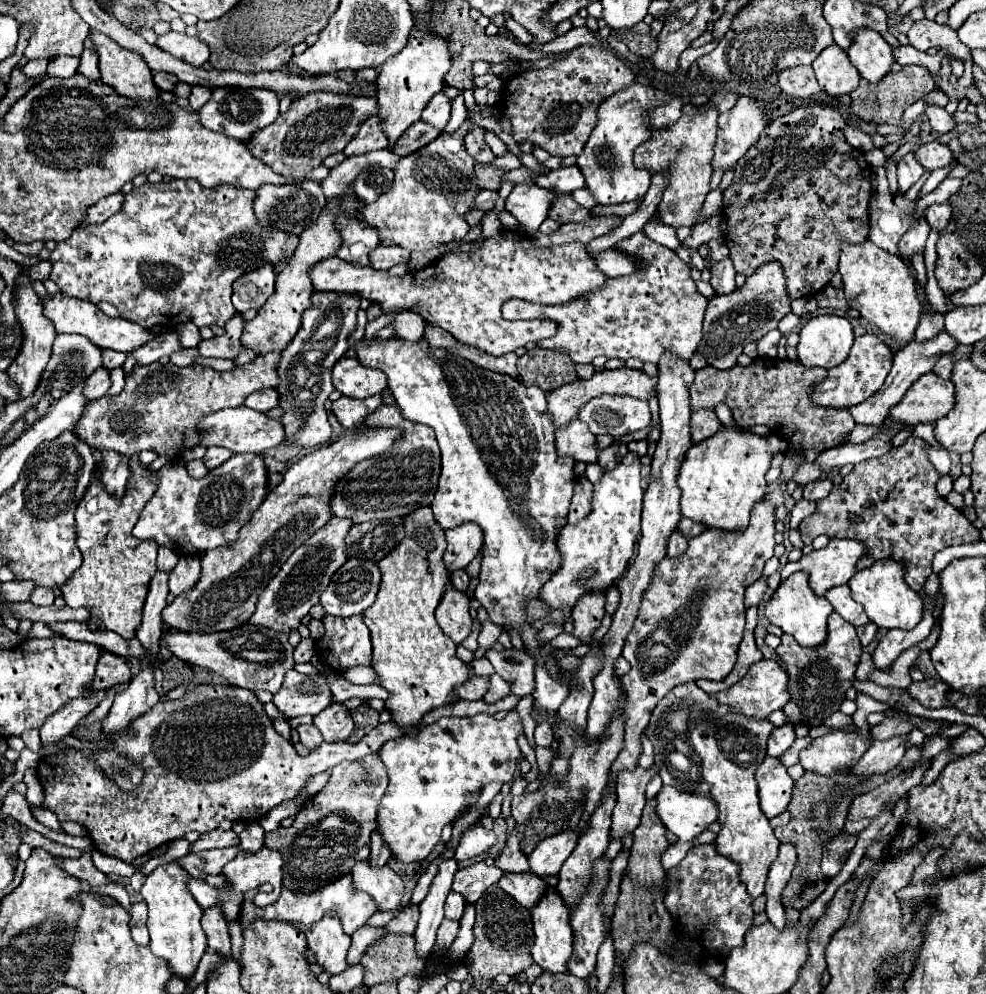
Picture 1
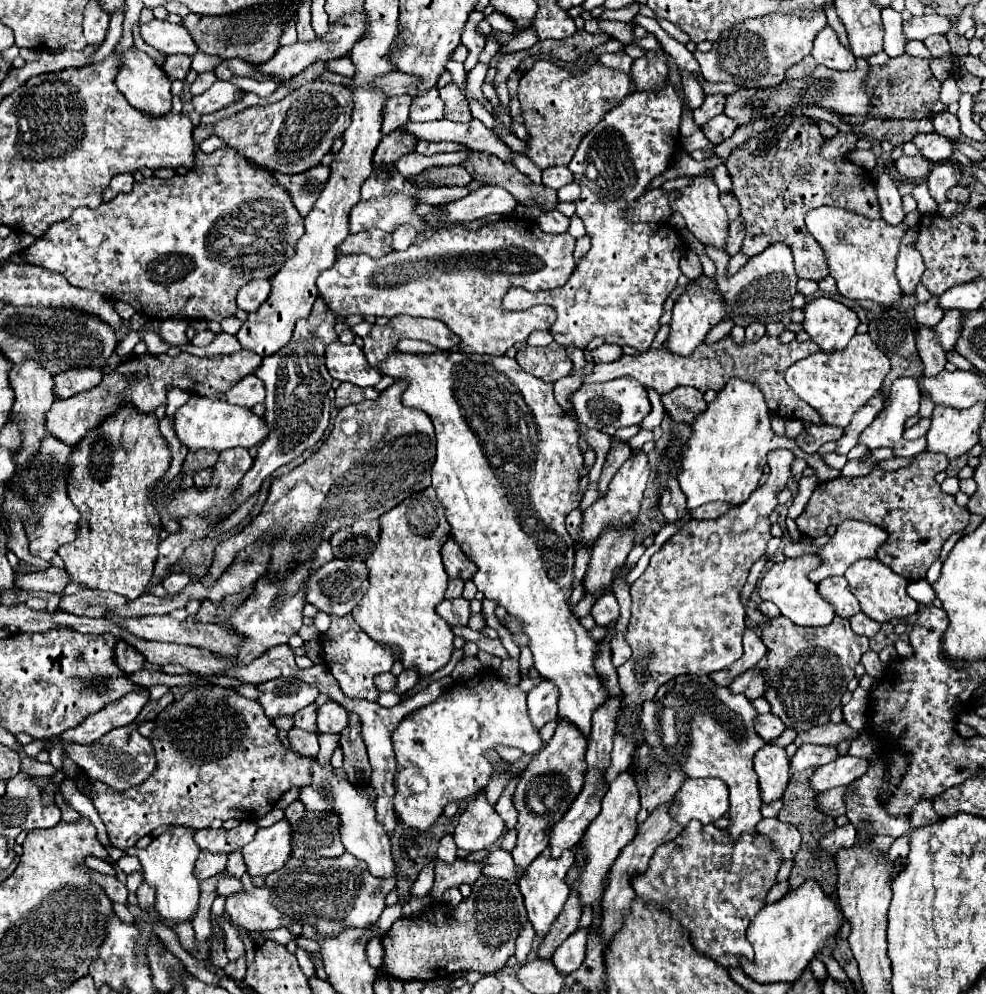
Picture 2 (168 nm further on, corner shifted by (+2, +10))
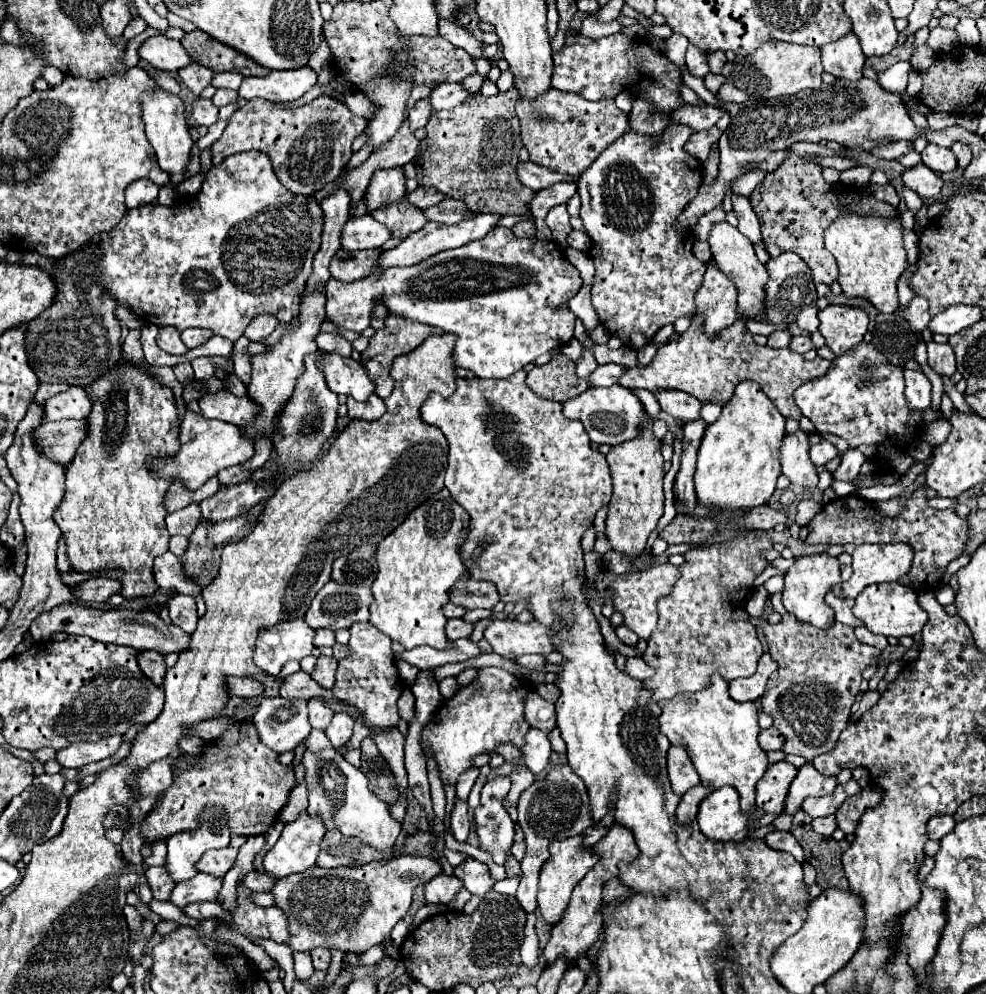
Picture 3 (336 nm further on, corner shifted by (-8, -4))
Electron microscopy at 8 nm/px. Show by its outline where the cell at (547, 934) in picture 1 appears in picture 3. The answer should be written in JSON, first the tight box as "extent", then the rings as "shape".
{"extent":[537,835,599,925],"shape":[[[575,835],[575,837],[567,837],[563,841],[553,841],[549,845],[549,859],[543,863],[541,867],[541,873],[539,873],[539,893],[537,893],[537,903],[541,907],[541,913],[543,917],[555,925],[569,899],[571,899],[571,893],[575,889],[575,885],[587,875],[587,871],[599,861],[599,855],[591,849],[591,847],[583,847],[583,835]]]}

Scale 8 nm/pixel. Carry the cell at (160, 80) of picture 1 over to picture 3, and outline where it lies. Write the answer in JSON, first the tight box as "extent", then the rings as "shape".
{"extent":[177,63,213,95],"shape":[[[189,63],[183,69],[177,71],[179,79],[185,83],[185,87],[189,87],[189,91],[193,91],[193,95],[201,95],[201,91],[211,83],[213,79],[213,71],[209,67],[203,67],[199,63]]]}

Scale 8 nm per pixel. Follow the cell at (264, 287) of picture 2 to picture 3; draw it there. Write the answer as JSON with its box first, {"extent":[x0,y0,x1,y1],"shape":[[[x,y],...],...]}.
{"extent":[245,315,275,341],"shape":[[[261,315],[259,319],[253,319],[251,325],[245,329],[245,337],[249,341],[263,341],[273,333],[275,325],[275,319],[271,319],[269,315]]]}

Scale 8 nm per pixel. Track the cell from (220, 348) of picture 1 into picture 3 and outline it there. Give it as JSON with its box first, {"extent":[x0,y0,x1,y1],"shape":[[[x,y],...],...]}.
{"extent":[193,357,213,381],"shape":[[[197,357],[193,363],[193,371],[195,371],[195,381],[209,381],[213,377],[213,363],[209,357]]]}

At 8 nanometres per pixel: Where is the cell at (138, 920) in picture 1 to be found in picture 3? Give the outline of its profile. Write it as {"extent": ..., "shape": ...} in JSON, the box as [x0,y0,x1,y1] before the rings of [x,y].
{"extent":[147,865,175,901],"shape":[[[165,865],[163,867],[149,867],[147,869],[147,881],[149,881],[153,897],[159,901],[167,901],[173,887],[175,887],[175,881],[171,879]]]}

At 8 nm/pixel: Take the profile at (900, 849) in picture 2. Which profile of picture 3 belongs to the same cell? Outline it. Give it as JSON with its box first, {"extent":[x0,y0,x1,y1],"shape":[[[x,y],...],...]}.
{"extent":[927,815,955,839],"shape":[[[937,815],[937,817],[933,817],[931,819],[931,823],[927,825],[927,837],[929,839],[941,839],[943,835],[947,835],[949,831],[953,831],[953,827],[955,827],[955,823],[951,821],[951,817],[949,815]]]}

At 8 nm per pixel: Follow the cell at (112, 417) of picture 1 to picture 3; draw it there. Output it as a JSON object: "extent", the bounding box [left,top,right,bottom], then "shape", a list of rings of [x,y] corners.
{"extent":[33,421,87,467],"shape":[[[55,421],[55,423],[43,423],[35,427],[33,431],[35,443],[41,449],[41,453],[67,467],[71,463],[71,455],[75,455],[75,447],[85,439],[87,425],[83,421]]]}

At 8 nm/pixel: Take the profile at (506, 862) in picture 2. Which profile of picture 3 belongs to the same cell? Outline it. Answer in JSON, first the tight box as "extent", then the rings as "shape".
{"extent":[453,857,493,897],"shape":[[[467,857],[461,865],[457,865],[455,871],[453,871],[453,875],[457,879],[461,879],[463,885],[471,893],[475,893],[479,897],[483,897],[493,887],[493,879],[489,877],[487,865],[485,863],[479,863],[479,861],[471,859],[471,857]]]}

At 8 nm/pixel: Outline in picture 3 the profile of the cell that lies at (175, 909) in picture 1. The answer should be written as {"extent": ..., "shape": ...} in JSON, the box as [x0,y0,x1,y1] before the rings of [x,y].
{"extent":[167,807,229,881],"shape":[[[207,807],[201,813],[195,831],[181,831],[167,839],[167,869],[175,881],[185,881],[197,875],[195,863],[207,849],[223,849],[229,845],[227,813],[221,807]]]}

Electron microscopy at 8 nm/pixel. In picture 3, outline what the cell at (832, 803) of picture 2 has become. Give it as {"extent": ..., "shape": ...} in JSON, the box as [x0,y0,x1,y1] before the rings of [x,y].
{"extent":[811,815,837,837],"shape":[[[829,815],[829,817],[819,817],[819,819],[815,819],[811,825],[813,825],[815,833],[825,835],[825,837],[829,837],[829,835],[837,829],[837,823],[835,823],[835,817],[833,817],[833,815]]]}

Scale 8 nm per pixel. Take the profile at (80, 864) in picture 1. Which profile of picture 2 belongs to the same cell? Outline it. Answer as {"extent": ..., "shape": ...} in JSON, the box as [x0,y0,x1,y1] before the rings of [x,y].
{"extent":[89,869,127,903],"shape":[[[89,869],[89,877],[91,877],[93,883],[97,883],[111,897],[111,901],[117,901],[117,903],[125,903],[127,901],[127,887],[117,877],[103,875],[103,873],[93,871],[93,869]]]}

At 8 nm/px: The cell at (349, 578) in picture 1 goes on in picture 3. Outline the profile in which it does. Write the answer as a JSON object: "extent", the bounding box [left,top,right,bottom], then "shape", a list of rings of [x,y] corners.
{"extent":[305,581,371,629],"shape":[[[329,581],[313,599],[305,621],[311,629],[349,629],[353,623],[369,621],[371,589],[363,585],[341,585]]]}

